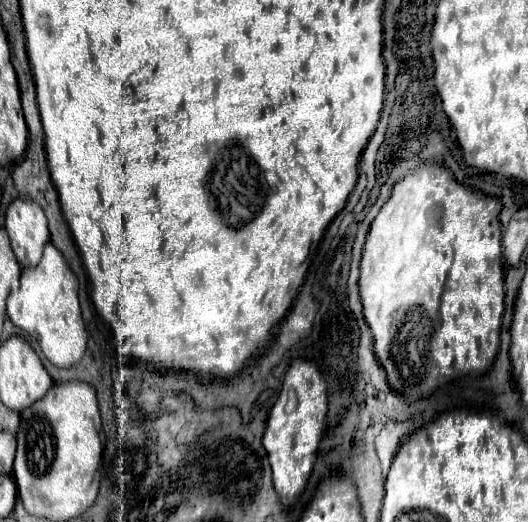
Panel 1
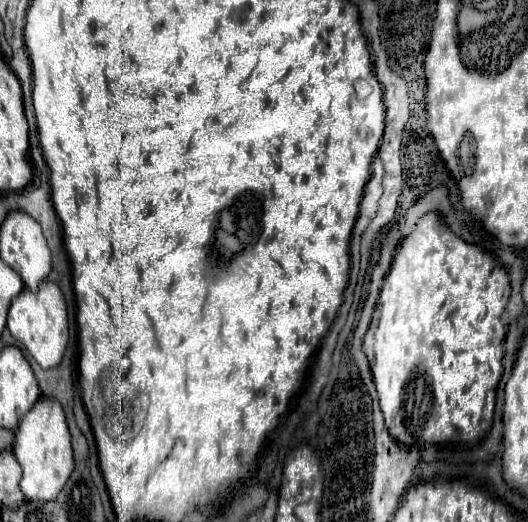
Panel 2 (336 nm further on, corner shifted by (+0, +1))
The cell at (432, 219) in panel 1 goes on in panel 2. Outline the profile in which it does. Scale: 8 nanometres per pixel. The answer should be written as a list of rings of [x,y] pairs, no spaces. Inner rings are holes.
[[[425,213],[413,231],[405,237],[399,239],[389,275],[385,275],[385,283],[381,285],[381,295],[375,305],[373,319],[369,323],[365,341],[363,341],[363,351],[369,359],[373,379],[377,385],[379,393],[379,403],[381,403],[381,413],[385,417],[385,427],[387,431],[405,445],[425,445],[425,443],[445,443],[445,441],[465,441],[473,443],[481,439],[493,423],[493,407],[495,407],[495,389],[501,379],[503,371],[503,339],[505,339],[505,323],[503,323],[503,313],[509,301],[509,271],[505,265],[501,265],[491,253],[485,253],[481,247],[471,245],[463,239],[459,239],[451,229],[445,225],[443,217],[439,213]]]

